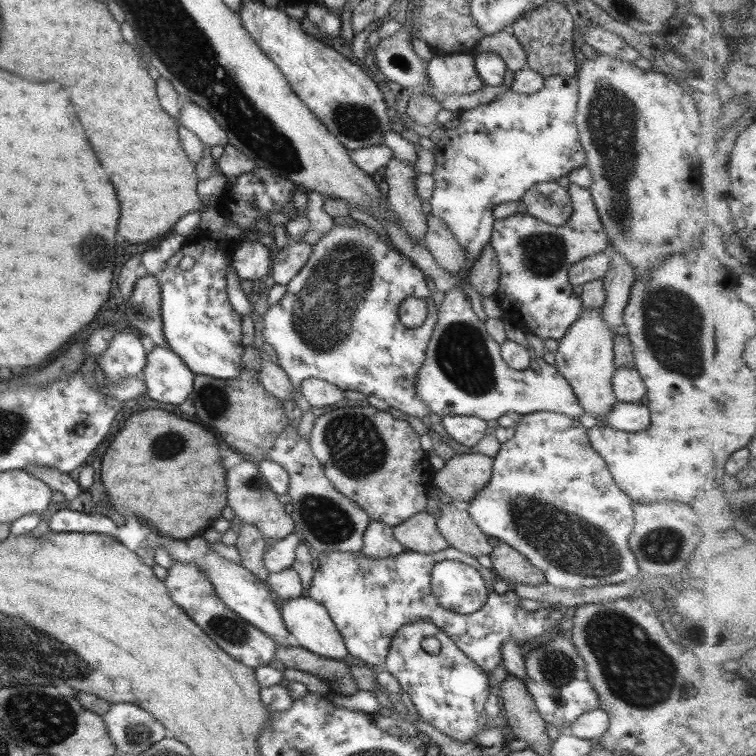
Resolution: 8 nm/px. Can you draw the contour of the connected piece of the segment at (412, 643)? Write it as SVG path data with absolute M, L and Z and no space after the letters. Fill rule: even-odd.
M414 620L412 624L408 623L400 628L392 639L383 668L390 674L393 674L396 680L399 680L401 689L408 694L410 700L414 703L420 715L420 721L431 724L440 732L446 734L446 736L450 736L450 738L460 742L467 742L473 736L478 735L480 731L485 731L484 727L486 727L486 722L488 722L490 716L484 711L484 704L488 700L489 692L494 690L490 675L485 670L482 670L473 660L470 660L454 644L454 641L431 620ZM430 636L438 638L441 642L441 651L438 655L432 655L424 651L420 646L420 642Z

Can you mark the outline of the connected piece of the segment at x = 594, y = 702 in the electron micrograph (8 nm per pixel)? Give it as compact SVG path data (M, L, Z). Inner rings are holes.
M566 633L524 654L527 679L525 685L545 724L553 724L560 733L569 732L582 713L599 708L598 694L587 677L585 662Z

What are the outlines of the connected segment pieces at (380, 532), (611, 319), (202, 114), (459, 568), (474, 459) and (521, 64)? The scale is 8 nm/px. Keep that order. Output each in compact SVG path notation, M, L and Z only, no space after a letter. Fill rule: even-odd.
M371 521L364 532L361 553L371 558L396 557L406 551L403 544L395 539L393 527L382 522Z
M609 250L609 267L603 276L603 285L606 291L603 304L603 319L607 322L613 335L614 328L623 324L622 315L624 307L628 304L632 285L635 283L635 270L624 256Z
M190 102L180 107L178 119L190 132L193 132L205 146L227 146L228 136L216 119L204 108Z
M458 561L436 563L431 582L432 596L436 596L440 607L463 616L478 612L488 598L488 588L480 571Z
M476 453L458 454L448 459L444 468L435 474L432 487L452 500L470 504L477 492L488 486L492 472L491 457Z
M504 31L492 36L482 38L475 48L476 53L495 52L512 72L518 72L520 69L528 67L527 54L520 45L520 42Z

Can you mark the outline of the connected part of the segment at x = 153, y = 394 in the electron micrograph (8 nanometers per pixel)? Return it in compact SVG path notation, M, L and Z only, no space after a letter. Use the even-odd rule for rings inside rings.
M154 347L147 355L142 372L147 393L152 400L178 406L193 391L195 373L168 347Z

